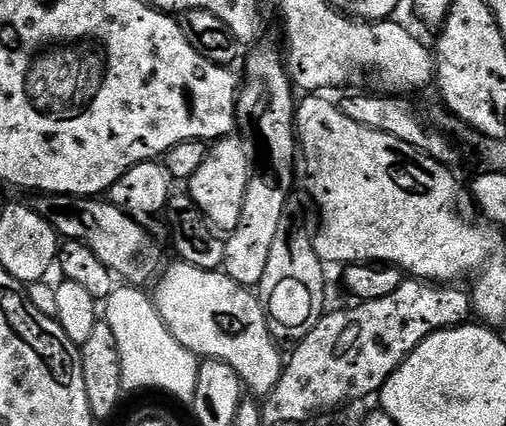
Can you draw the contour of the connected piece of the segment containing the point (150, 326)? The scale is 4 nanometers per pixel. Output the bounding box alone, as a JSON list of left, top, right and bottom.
[103,287,198,403]

